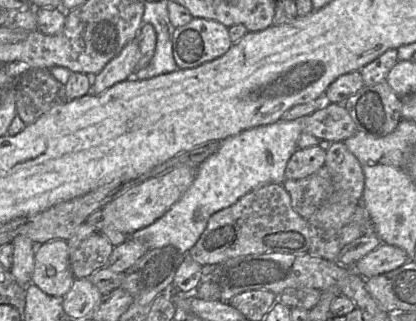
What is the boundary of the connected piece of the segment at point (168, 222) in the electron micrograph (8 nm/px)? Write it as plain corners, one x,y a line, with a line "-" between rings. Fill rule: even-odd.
281,118
275,123
243,130
221,140
217,151
198,165
193,183
180,199
153,224
128,237
141,240
148,250
172,245
187,254
214,213
233,205
260,186
282,184
286,180
286,165
298,149
297,141
302,133
300,118
292,121

